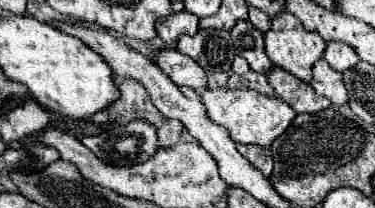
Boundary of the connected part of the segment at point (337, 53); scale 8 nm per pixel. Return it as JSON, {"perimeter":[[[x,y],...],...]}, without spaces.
{"perimeter":[[[328,42],[322,58],[330,64],[330,68],[334,68],[338,72],[346,72],[346,70],[354,68],[354,64],[358,64],[358,56],[354,54],[354,48],[350,48],[348,44],[342,44],[342,42]]]}

